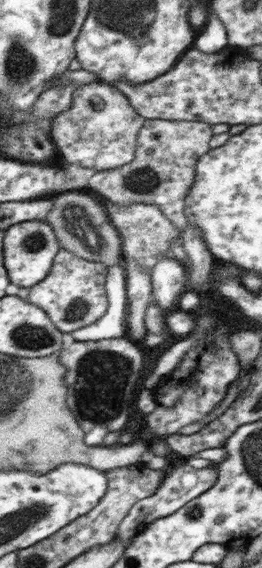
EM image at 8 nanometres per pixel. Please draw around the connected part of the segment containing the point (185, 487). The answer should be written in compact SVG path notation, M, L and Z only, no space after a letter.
M188 464L169 467L166 471L165 479L161 483L161 487L154 492L154 495L137 501L130 508L128 515L121 521L120 531L117 532L116 539L121 544L125 543L125 539L130 540L134 538L155 519L172 515L177 509L180 509L186 503L202 495L208 488L212 487L218 477L218 468L214 464L201 469L195 469L194 467L188 466Z

